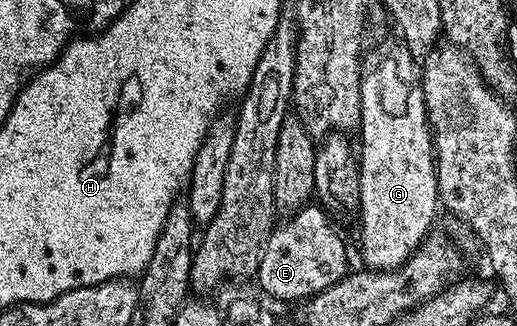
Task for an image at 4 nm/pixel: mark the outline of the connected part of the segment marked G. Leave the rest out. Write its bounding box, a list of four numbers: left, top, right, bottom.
[358,40,441,270]

